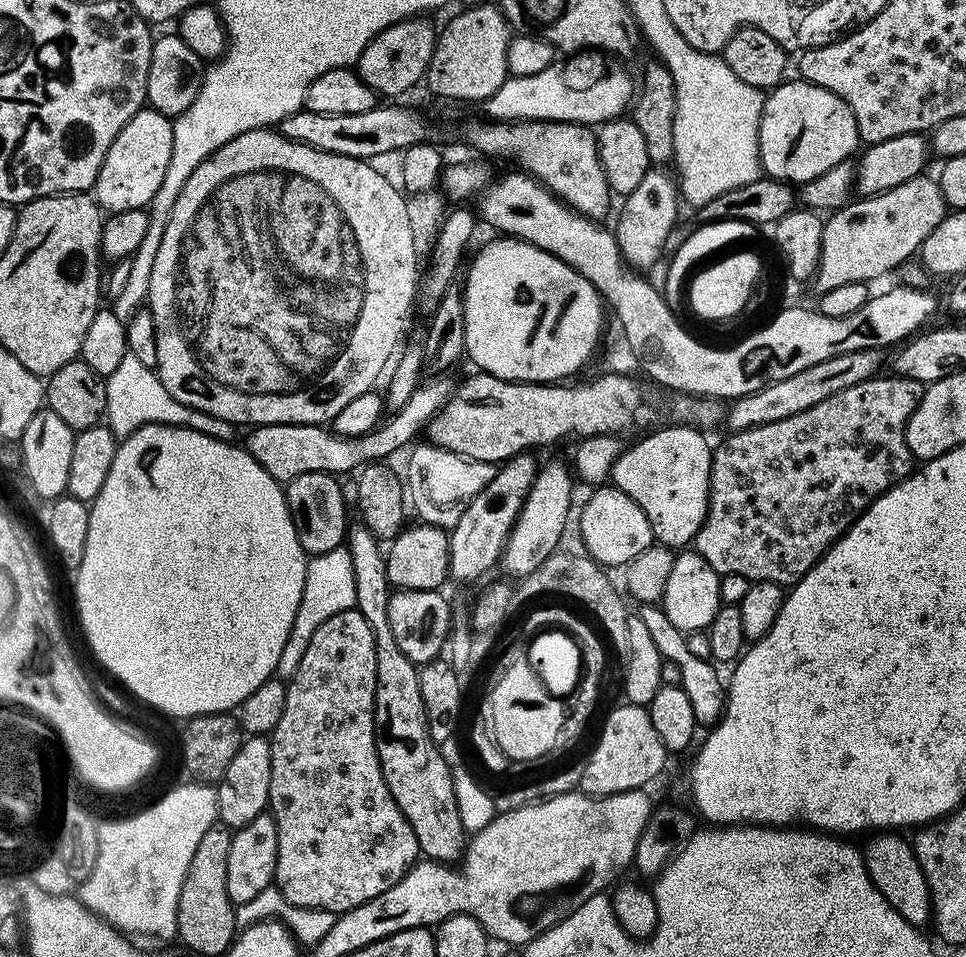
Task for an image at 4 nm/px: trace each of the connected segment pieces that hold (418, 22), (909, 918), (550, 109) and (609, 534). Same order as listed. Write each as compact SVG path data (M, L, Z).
M424 16L412 17L400 23L391 24L378 33L359 56L356 71L377 95L398 96L412 89L427 75L430 58L433 57L438 30Z
M892 830L873 835L873 840L862 848L864 865L874 886L878 886L882 898L886 898L886 902L890 902L890 906L894 906L894 910L898 910L898 914L906 918L906 922L910 922L915 928L923 929L924 923L927 925L932 918L930 886L926 882L926 874L922 874L922 866L911 843L900 836L903 835Z
M585 50L553 60L552 64L546 66L546 70L541 70L539 74L509 75L504 85L486 101L486 108L489 112L487 115L496 122L543 120L589 126L599 126L606 123L607 120L623 117L634 99L634 84L632 88L632 76L620 64L623 63L619 59L599 50Z
M600 486L584 504L580 512L580 540L583 551L591 556L597 564L605 569L619 569L629 564L642 550L649 548L654 542L650 522L646 514L622 490L614 486Z

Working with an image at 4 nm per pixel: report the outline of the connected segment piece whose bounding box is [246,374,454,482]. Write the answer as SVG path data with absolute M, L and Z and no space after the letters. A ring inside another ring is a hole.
M444 374L433 377L433 380L425 379L417 384L402 410L391 413L383 423L366 434L339 436L323 424L257 424L249 431L252 433L246 441L248 453L256 459L258 466L262 466L262 470L266 470L266 474L281 482L298 478L298 474L319 472L339 477L340 472L355 473L367 464L387 461L387 456L394 455L399 448L407 449L451 398L454 384L447 380L449 377Z

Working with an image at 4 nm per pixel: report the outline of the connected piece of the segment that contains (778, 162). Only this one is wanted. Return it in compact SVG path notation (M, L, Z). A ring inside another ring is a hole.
M790 80L767 93L760 119L760 166L769 177L799 186L849 159L862 141L850 106L838 94L806 80Z

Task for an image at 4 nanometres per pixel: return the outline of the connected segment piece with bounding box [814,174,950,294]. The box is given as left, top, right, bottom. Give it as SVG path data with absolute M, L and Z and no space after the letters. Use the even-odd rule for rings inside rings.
M928 174L910 178L910 182L902 182L902 186L894 186L894 190L877 196L853 199L843 208L835 209L824 220L820 265L814 277L817 293L834 290L834 286L846 286L846 282L873 282L896 267L907 265L911 261L908 259L919 253L922 242L930 238L934 226L938 226L949 211L939 183Z

